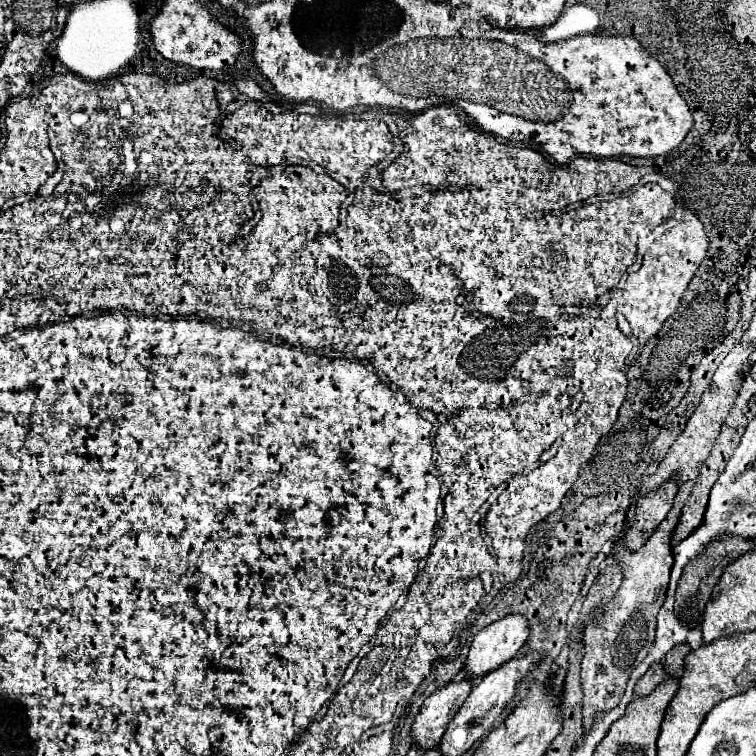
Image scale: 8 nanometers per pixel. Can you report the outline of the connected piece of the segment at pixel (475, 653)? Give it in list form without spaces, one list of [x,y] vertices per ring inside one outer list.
[[[509,614],[483,628],[471,644],[465,668],[467,676],[477,678],[511,660],[529,638],[529,620],[521,614]]]

